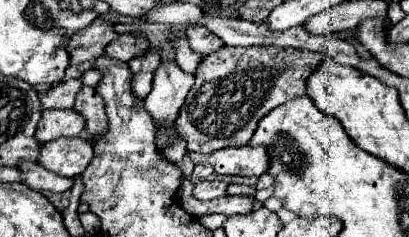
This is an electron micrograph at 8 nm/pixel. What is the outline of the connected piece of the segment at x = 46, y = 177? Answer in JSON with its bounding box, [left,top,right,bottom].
[18,162,74,192]

